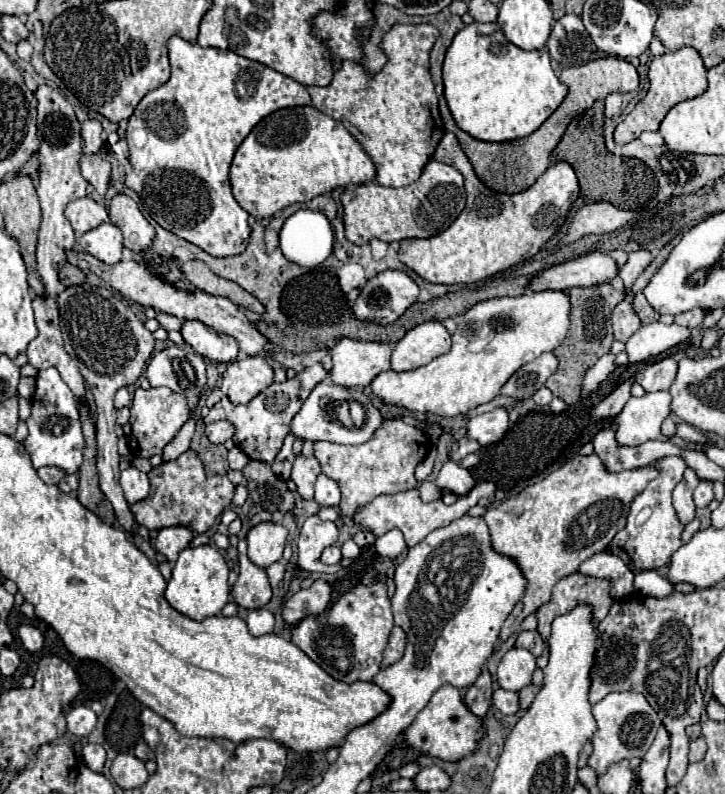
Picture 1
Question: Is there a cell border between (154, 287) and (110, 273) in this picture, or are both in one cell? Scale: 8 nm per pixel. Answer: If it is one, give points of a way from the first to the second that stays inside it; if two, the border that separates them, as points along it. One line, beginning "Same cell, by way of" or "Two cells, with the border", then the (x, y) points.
Same cell, by way of (132, 279)

